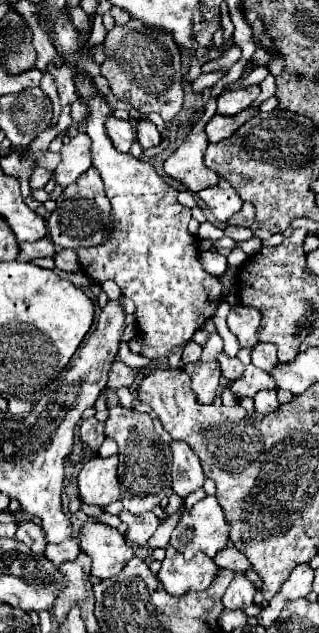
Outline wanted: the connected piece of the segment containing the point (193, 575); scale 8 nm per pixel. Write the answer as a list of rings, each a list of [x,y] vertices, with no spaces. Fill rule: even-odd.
[[[169,544],[163,566],[159,570],[159,580],[169,594],[179,596],[189,590],[205,590],[217,574],[219,566],[211,558],[197,552],[191,560],[185,560],[183,554]]]

